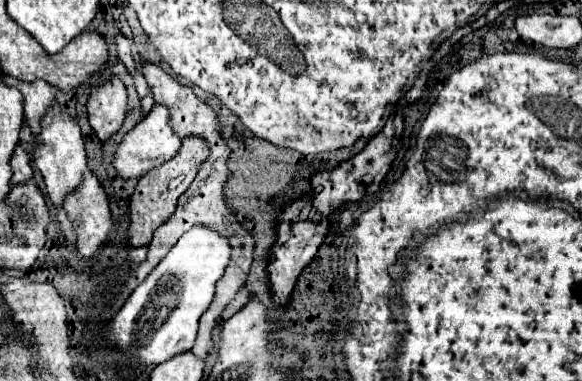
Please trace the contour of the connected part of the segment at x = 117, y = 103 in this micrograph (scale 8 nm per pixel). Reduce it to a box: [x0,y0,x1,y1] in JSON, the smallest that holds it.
[87,77,129,141]

